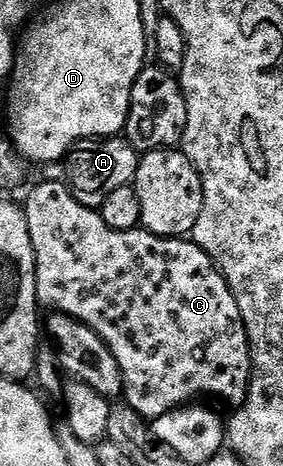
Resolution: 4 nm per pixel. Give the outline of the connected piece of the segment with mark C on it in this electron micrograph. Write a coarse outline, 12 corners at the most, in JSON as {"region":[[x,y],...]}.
{"region":[[65,182],[23,202],[37,301],[115,352],[152,420],[242,406],[228,280]]}

